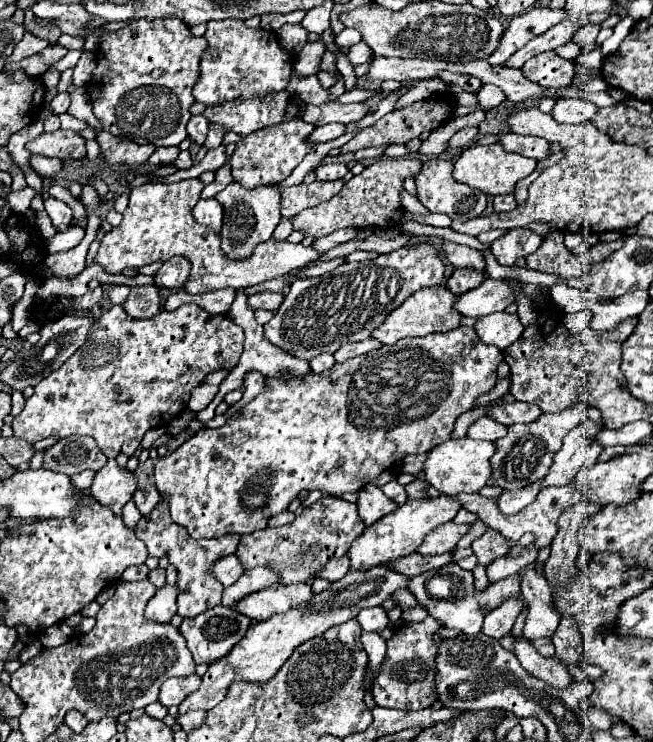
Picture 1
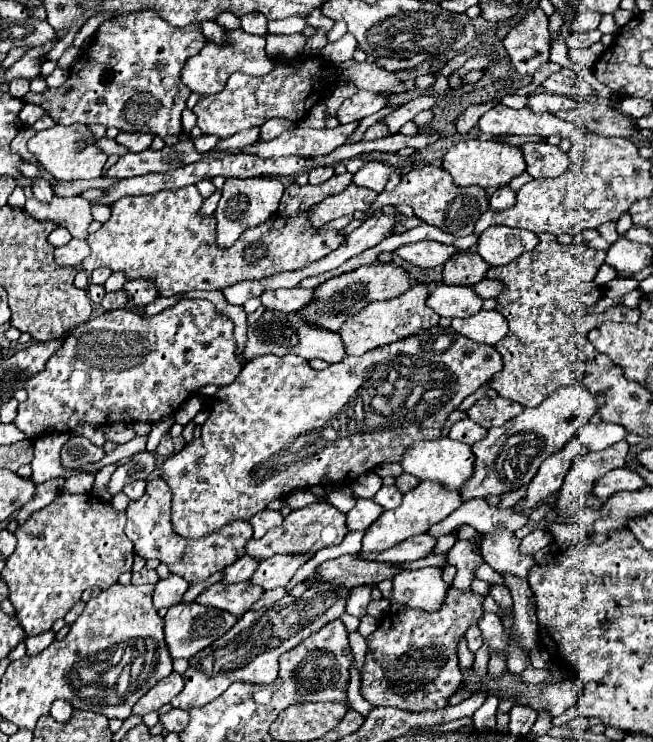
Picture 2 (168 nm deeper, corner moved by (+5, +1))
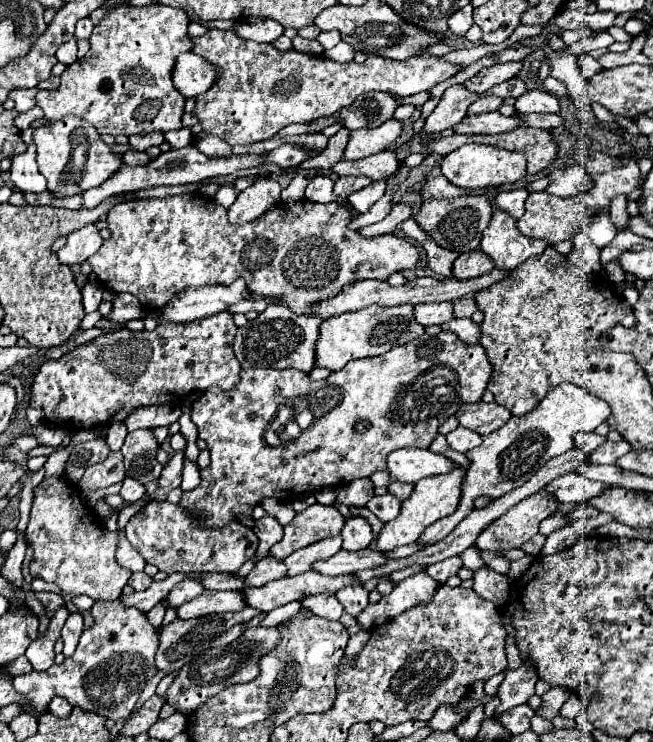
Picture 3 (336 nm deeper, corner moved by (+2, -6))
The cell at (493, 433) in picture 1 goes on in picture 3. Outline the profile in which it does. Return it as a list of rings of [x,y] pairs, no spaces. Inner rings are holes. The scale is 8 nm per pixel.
[[[456,427],[454,431],[450,431],[450,433],[446,435],[446,441],[448,441],[448,445],[450,445],[454,451],[468,453],[470,449],[474,449],[476,445],[482,443],[482,437],[476,435],[474,431],[464,429],[464,427]]]

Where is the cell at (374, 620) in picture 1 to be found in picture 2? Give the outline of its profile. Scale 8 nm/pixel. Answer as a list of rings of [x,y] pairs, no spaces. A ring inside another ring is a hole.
[[[367,586],[353,588],[347,598],[347,614],[355,616],[355,618],[363,618],[367,614],[367,606],[371,602],[369,594],[371,594],[371,588],[367,588]]]

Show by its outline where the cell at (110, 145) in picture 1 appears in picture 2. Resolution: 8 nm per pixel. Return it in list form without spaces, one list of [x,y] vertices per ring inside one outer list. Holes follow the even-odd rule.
[[[119,132],[119,136],[115,138],[119,144],[123,144],[125,148],[129,148],[129,152],[143,152],[149,148],[153,136],[151,134],[127,134],[127,132]]]

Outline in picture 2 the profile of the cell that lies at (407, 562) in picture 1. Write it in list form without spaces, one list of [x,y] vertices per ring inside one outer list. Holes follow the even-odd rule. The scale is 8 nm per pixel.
[[[339,556],[335,560],[327,560],[317,566],[317,574],[321,582],[335,582],[347,588],[357,584],[375,586],[383,580],[393,580],[401,568],[397,564],[383,564],[375,560],[363,560],[361,556]]]

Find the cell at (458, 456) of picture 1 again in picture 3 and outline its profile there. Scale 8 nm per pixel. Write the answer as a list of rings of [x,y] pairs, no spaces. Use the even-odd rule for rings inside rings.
[[[398,449],[386,457],[386,471],[390,479],[402,483],[416,483],[422,477],[448,473],[456,463],[444,455],[436,455],[430,449]]]

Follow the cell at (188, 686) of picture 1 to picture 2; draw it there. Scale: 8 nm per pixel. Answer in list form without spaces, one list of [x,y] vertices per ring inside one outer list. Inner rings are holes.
[[[173,672],[171,676],[159,680],[135,706],[133,706],[133,714],[145,716],[147,712],[159,710],[163,704],[169,704],[179,692],[183,690],[183,676]]]

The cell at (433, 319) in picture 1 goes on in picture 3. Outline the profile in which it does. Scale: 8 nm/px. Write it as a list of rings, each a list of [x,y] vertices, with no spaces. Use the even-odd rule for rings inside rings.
[[[364,307],[362,311],[348,311],[334,319],[324,319],[316,343],[316,367],[330,371],[342,369],[348,361],[374,357],[390,351],[392,347],[406,345],[412,339],[424,335],[424,327],[416,323],[412,307]]]

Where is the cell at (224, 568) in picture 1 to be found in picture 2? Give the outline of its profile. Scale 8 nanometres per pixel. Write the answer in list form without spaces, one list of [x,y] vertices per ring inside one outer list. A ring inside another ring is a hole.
[[[241,556],[235,564],[231,564],[231,566],[227,566],[225,570],[223,570],[223,584],[235,584],[235,582],[245,582],[245,580],[249,580],[251,578],[251,574],[255,572],[255,568],[257,568],[257,564],[259,564],[259,560],[255,560],[255,558],[251,558],[251,556]]]

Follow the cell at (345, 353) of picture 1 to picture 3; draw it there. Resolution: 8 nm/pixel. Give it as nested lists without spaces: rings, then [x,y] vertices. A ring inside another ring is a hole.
[[[270,305],[264,313],[260,313],[254,321],[248,321],[244,327],[238,327],[238,335],[234,339],[234,353],[240,361],[242,369],[250,367],[270,367],[270,369],[286,369],[294,367],[298,371],[310,373],[314,369],[314,345],[318,339],[320,319],[312,315],[294,315],[282,305]]]

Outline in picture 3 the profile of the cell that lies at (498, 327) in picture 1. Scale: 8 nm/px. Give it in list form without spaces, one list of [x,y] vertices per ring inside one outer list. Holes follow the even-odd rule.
[[[452,319],[450,323],[442,325],[442,329],[454,331],[464,343],[478,343],[480,339],[480,325],[476,325],[472,319]]]

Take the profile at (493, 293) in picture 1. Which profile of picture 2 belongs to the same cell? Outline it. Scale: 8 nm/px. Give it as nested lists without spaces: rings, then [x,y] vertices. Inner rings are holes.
[[[439,284],[431,290],[427,306],[433,308],[439,316],[467,318],[483,308],[483,298],[473,288],[467,286]]]

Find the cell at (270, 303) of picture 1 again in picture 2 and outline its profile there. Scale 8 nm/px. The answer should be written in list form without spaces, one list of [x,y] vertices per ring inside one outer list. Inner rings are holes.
[[[291,288],[291,290],[269,290],[263,292],[261,302],[265,308],[271,310],[281,310],[281,312],[297,312],[311,300],[311,290],[307,288]]]

